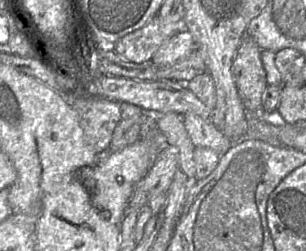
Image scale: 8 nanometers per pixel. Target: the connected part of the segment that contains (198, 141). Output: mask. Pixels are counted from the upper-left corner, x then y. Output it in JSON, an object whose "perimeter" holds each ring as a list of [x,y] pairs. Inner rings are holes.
{"perimeter":[[[192,112],[184,115],[184,125],[195,147],[210,148],[220,156],[226,153],[232,142],[213,122]]]}

